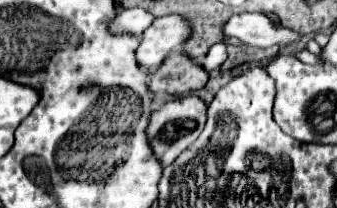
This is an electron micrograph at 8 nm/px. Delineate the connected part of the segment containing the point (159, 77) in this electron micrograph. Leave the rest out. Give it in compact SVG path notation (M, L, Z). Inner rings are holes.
M173 51L159 65L157 71L149 73L147 87L151 93L167 93L167 95L191 95L197 93L207 83L207 73L195 65L187 55Z

